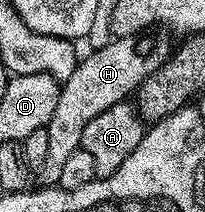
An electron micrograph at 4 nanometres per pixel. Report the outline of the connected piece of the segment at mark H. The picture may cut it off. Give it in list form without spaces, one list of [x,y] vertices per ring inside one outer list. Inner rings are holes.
[[[148,34],[119,35],[110,38],[110,43],[97,47],[89,56],[78,62],[75,73],[61,83],[59,101],[55,101],[55,113],[51,113],[51,121],[47,129],[47,157],[43,165],[35,173],[35,179],[41,187],[52,187],[57,184],[61,171],[71,158],[71,153],[81,150],[83,129],[99,113],[111,109],[111,105],[126,102],[136,92],[139,85],[169,60],[171,46],[168,34],[157,35],[148,39]],[[166,35],[166,36],[165,36]]]

